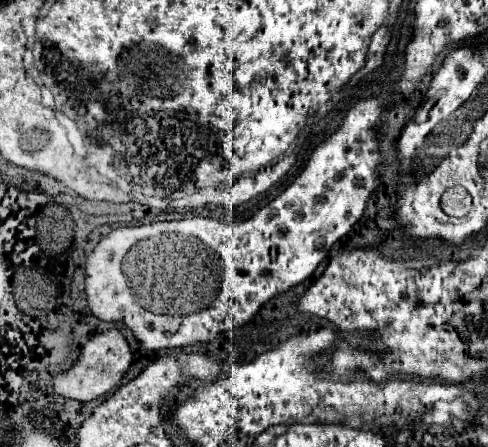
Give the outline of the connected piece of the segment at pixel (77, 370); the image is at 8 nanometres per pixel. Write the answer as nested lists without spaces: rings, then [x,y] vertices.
[[[112,328],[108,332],[92,336],[82,346],[80,356],[72,364],[72,368],[68,368],[52,378],[52,388],[56,394],[60,394],[64,398],[78,400],[78,402],[90,402],[90,400],[110,394],[110,390],[120,384],[120,380],[126,374],[126,370],[130,368],[130,364],[132,364],[130,346],[128,346],[126,338],[116,328]]]

